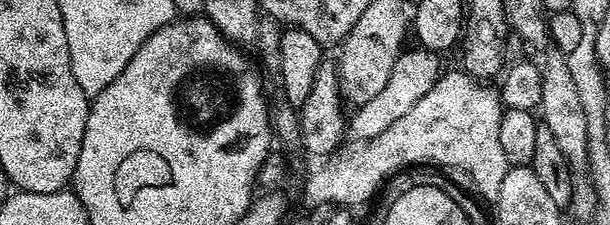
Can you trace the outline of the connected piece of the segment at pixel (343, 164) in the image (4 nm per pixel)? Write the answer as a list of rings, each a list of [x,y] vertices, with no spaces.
[[[446,71],[439,76],[432,90],[419,98],[419,102],[415,102],[399,122],[387,126],[383,134],[354,147],[357,149],[347,153],[342,160],[333,158],[322,163],[325,165],[305,180],[308,203],[333,203],[336,206],[365,204],[390,177],[410,166],[440,166],[445,170],[458,168],[473,179],[476,195],[482,201],[496,201],[499,186],[511,166],[499,142],[499,122],[503,111],[501,94],[496,87],[469,76],[465,71],[456,71]]]

